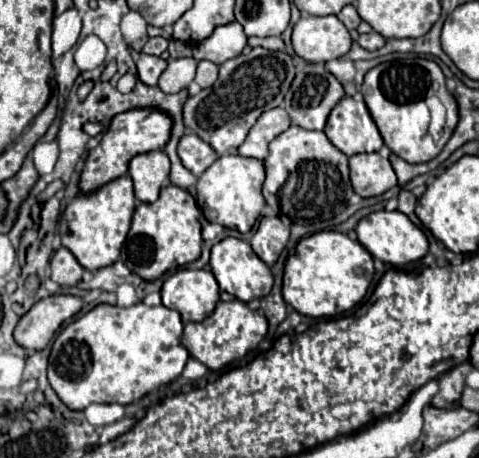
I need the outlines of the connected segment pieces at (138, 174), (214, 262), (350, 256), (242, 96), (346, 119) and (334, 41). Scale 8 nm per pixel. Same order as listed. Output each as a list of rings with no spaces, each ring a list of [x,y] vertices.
[[[164,150],[138,154],[130,160],[128,176],[134,182],[134,194],[140,202],[154,202],[162,184],[168,180],[170,160]]]
[[[224,238],[222,242],[214,244],[212,248],[212,256],[210,256],[210,268],[212,274],[216,276],[220,288],[228,294],[232,294],[234,298],[242,300],[242,302],[250,302],[254,298],[262,298],[272,290],[272,272],[270,268],[254,254],[252,246],[246,240],[240,238]]]
[[[326,230],[326,232],[316,232],[308,238],[302,238],[296,246],[296,254],[288,258],[286,268],[284,268],[284,288],[282,296],[286,304],[290,304],[296,312],[312,318],[330,318],[336,314],[344,314],[352,310],[368,292],[368,286],[374,276],[374,262],[370,252],[356,240],[350,240],[342,232]]]
[[[252,48],[250,54],[226,60],[218,68],[218,80],[184,102],[182,118],[188,130],[198,134],[222,156],[230,148],[238,148],[244,142],[248,130],[262,112],[282,104],[294,78],[294,60],[284,52]]]
[[[352,96],[342,98],[330,112],[324,134],[346,156],[378,152],[384,146],[364,100],[356,100]]]
[[[302,16],[292,30],[294,52],[306,62],[328,62],[350,50],[352,38],[336,16]]]

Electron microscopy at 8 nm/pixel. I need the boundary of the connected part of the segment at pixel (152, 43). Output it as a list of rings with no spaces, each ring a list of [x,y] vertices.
[[[158,36],[158,38],[148,38],[148,42],[144,44],[142,52],[150,54],[150,56],[160,56],[166,48],[168,48],[168,40],[162,38],[162,36]]]

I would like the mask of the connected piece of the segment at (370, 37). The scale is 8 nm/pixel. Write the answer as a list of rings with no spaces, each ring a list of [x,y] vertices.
[[[370,32],[370,34],[362,34],[360,36],[360,40],[358,40],[358,44],[364,48],[364,50],[378,50],[378,48],[382,48],[384,46],[384,38],[378,34],[378,32]]]

